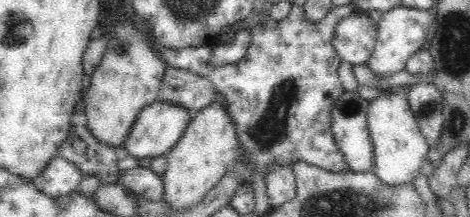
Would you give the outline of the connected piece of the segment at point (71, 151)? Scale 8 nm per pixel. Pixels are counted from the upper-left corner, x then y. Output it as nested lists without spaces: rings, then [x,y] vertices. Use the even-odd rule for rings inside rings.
[[[75,113],[72,117],[72,126],[70,127],[69,137],[65,139],[65,143],[61,143],[57,155],[64,157],[67,161],[75,164],[77,169],[84,175],[94,175],[100,179],[103,185],[117,184],[121,185],[119,180],[118,160],[122,157],[117,147],[110,147],[101,141],[98,141],[87,128],[87,120],[85,114]]]

